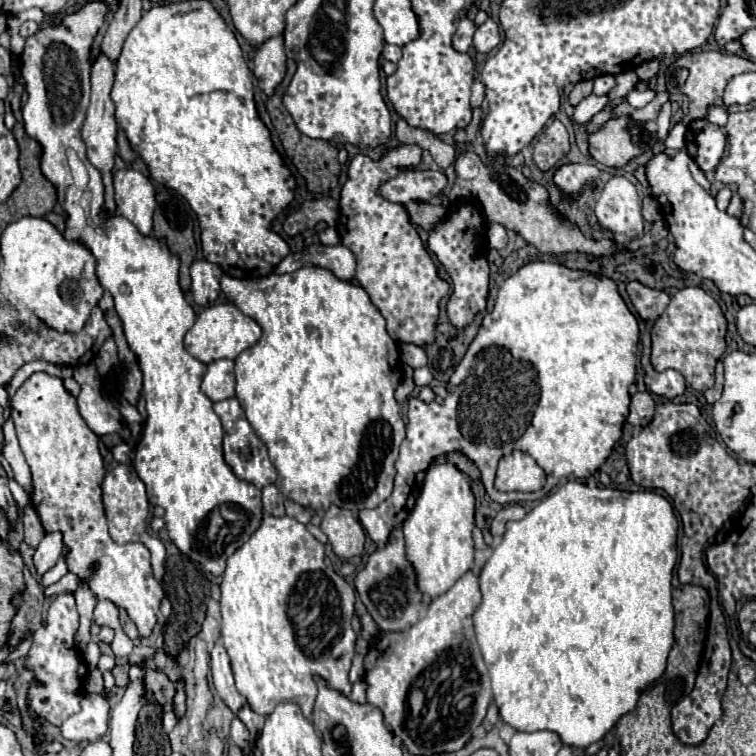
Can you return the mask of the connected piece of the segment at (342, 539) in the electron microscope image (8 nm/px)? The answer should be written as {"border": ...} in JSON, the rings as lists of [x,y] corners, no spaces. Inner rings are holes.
{"border":[[[330,507],[322,519],[320,529],[328,537],[332,551],[340,559],[362,555],[366,535],[360,523],[348,511],[342,511],[340,507]]]}

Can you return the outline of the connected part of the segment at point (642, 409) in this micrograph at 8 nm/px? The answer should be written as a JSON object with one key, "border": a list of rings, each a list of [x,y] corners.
{"border":[[[634,393],[632,403],[630,403],[630,415],[628,423],[630,425],[648,425],[654,415],[654,401],[648,393]]]}

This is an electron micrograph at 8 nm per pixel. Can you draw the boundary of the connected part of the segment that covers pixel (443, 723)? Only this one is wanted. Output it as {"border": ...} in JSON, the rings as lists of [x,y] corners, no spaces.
{"border":[[[468,571],[444,595],[430,601],[424,617],[416,625],[412,625],[408,631],[382,633],[364,657],[364,683],[368,685],[366,701],[382,711],[384,723],[392,729],[394,735],[402,739],[404,747],[412,755],[440,755],[462,749],[486,717],[492,691],[490,675],[480,655],[472,627],[472,613],[478,605],[478,577]]]}

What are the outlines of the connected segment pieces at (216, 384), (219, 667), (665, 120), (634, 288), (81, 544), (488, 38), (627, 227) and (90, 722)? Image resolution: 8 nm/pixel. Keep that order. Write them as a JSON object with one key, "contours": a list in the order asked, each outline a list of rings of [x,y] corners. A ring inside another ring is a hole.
{"contours":[[[[220,359],[208,365],[208,371],[202,379],[202,391],[210,401],[224,401],[234,397],[234,361]]],[[[218,641],[212,649],[210,667],[212,667],[212,679],[214,679],[214,687],[216,687],[218,697],[236,715],[238,709],[246,703],[246,699],[234,687],[234,675],[232,675],[232,669],[230,669],[230,659],[228,659],[228,653],[226,653],[222,641]]],[[[666,101],[660,109],[660,115],[656,119],[658,123],[658,137],[664,141],[668,137],[668,131],[670,131],[670,115],[672,115],[672,107],[670,107],[670,101]]],[[[630,281],[626,285],[626,291],[628,291],[630,301],[632,301],[636,313],[640,315],[640,319],[646,321],[646,327],[654,325],[654,321],[664,313],[664,309],[668,307],[668,301],[670,301],[670,297],[664,291],[648,289],[646,285],[642,285],[638,281]]],[[[34,373],[12,397],[12,421],[34,479],[32,505],[46,533],[62,531],[64,545],[70,549],[66,555],[68,569],[90,583],[100,601],[108,599],[116,607],[124,607],[142,639],[150,637],[158,621],[164,589],[152,573],[150,551],[144,543],[116,545],[108,535],[100,491],[104,463],[98,451],[98,437],[78,413],[76,397],[66,391],[62,379]],[[92,563],[96,563],[94,571]]],[[[486,19],[474,33],[474,47],[478,53],[490,53],[500,43],[498,25],[492,19]]],[[[620,175],[612,177],[606,183],[594,207],[594,213],[602,229],[608,229],[610,233],[626,235],[630,239],[640,237],[644,231],[644,219],[640,211],[642,205],[636,187],[626,177]]],[[[84,695],[82,711],[62,723],[62,737],[68,741],[98,741],[108,731],[110,705],[102,695]]]]}

